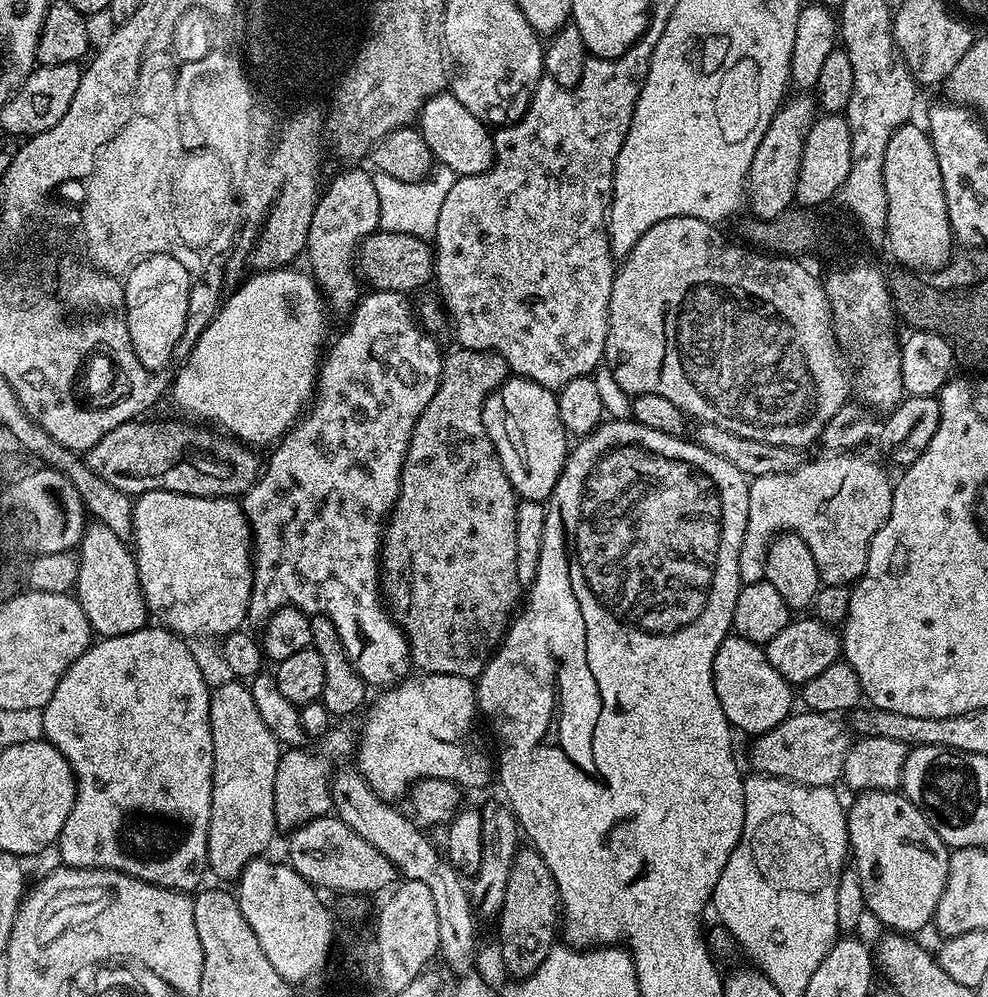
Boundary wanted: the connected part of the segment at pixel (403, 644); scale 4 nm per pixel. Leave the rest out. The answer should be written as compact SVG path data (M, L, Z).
M369 291L361 295L358 303L351 309L352 321L348 329L336 340L332 349L327 349L321 359L320 371L316 377L316 391L310 407L292 425L292 429L281 436L278 443L271 449L272 457L266 460L262 471L256 477L256 483L244 493L242 507L248 526L252 530L252 589L248 602L248 620L263 626L279 608L297 608L300 612L308 613L309 617L325 616L334 622L338 630L340 641L350 646L350 656L358 662L361 676L384 676L384 684L391 686L400 683L410 672L410 657L408 654L408 640L395 623L382 603L382 589L380 586L380 546L384 534L384 525L396 504L400 493L400 475L404 465L404 455L412 437L414 426L426 410L430 398L440 385L440 375L444 369L445 353L440 352L437 337L424 327L418 319L414 308L408 305L409 297L403 292Z

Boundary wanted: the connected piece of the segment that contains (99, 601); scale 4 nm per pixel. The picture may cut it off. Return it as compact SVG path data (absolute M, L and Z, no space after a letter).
M92 522L85 527L78 545L80 565L74 597L81 604L97 637L121 636L136 632L149 623L148 603L138 582L136 561L127 543L106 525Z

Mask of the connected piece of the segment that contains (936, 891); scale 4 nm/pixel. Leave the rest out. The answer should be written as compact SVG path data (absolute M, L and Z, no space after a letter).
M874 790L873 792L862 792L855 797L856 801L846 808L848 817L848 846L851 859L864 895L865 909L876 920L881 920L885 924L885 929L896 934L916 934L924 927L932 924L932 919L938 906L938 898L942 896L945 886L946 874L948 873L948 845L938 838L934 826L899 791L893 790L883 792Z

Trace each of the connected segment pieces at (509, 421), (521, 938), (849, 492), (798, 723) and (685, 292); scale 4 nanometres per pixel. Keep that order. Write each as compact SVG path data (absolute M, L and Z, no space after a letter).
M513 375L490 393L482 410L482 422L494 442L502 470L510 478L520 500L547 501L568 461L570 434L558 414L557 393L533 380Z
M521 847L514 858L514 866L510 866L510 882L506 882L506 898L498 915L500 956L512 978L522 981L546 962L558 940L559 908L560 892L556 889L554 874L550 874L550 866L546 866L535 848Z
M823 454L817 460L812 458L805 459L802 466L798 466L798 470L790 470L786 474L766 474L765 476L755 477L748 486L748 517L746 518L746 534L742 534L742 548L738 550L738 574L740 575L741 585L753 584L764 579L764 563L766 562L766 554L769 546L772 545L772 539L781 532L795 532L796 535L803 538L806 546L816 548L814 562L820 571L821 581L825 585L842 584L851 585L853 582L860 579L866 570L866 562L870 554L870 542L874 538L874 534L878 530L882 530L884 523L888 521L890 514L890 506L892 505L892 490L894 487L893 481L888 481L888 476L875 464L872 460L863 460L862 457L856 456L860 454Z
M800 710L790 714L774 730L764 732L755 737L752 743L752 764L762 776L777 776L780 780L789 780L795 784L805 784L811 788L832 788L835 780L839 781L844 774L846 754L850 747L850 732L847 727L839 724L835 715L826 712L809 712Z
M674 216L660 220L640 238L628 255L623 257L624 264L615 269L612 277L612 289L608 299L608 333L604 347L603 363L613 372L618 386L629 397L642 394L662 394L669 402L674 402L689 417L697 416L697 421L717 424L742 438L758 438L758 442L770 442L774 446L790 446L808 450L819 441L822 430L834 414L840 412L843 404L849 403L854 380L850 368L844 365L845 353L832 331L832 311L828 309L828 296L824 292L821 277L815 276L799 259L775 254L765 254L753 250L743 243L731 244L717 225L710 220L693 216Z

